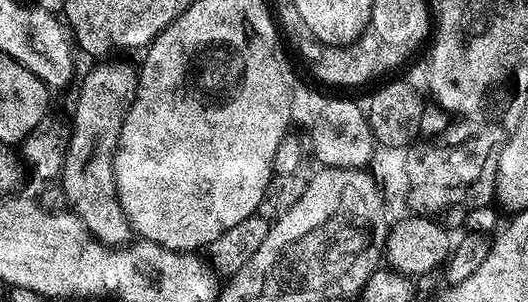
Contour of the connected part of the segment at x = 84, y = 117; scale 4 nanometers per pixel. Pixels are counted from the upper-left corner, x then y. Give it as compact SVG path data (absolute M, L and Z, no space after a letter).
M109 63L92 65L95 67L83 78L71 126L69 122L61 185L70 213L79 217L92 238L110 248L119 248L132 241L133 231L117 196L115 152L125 116L135 99L139 76L134 65Z

